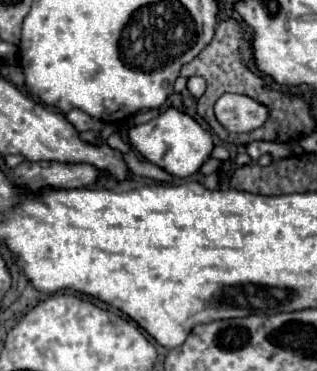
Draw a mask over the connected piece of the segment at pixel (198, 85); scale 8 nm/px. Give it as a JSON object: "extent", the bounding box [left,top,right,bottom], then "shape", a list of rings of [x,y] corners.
{"extent":[187,76,205,98],"shape":[[[201,76],[189,78],[189,80],[187,80],[187,90],[189,90],[195,98],[199,98],[199,96],[205,92],[205,80],[203,80]]]}

